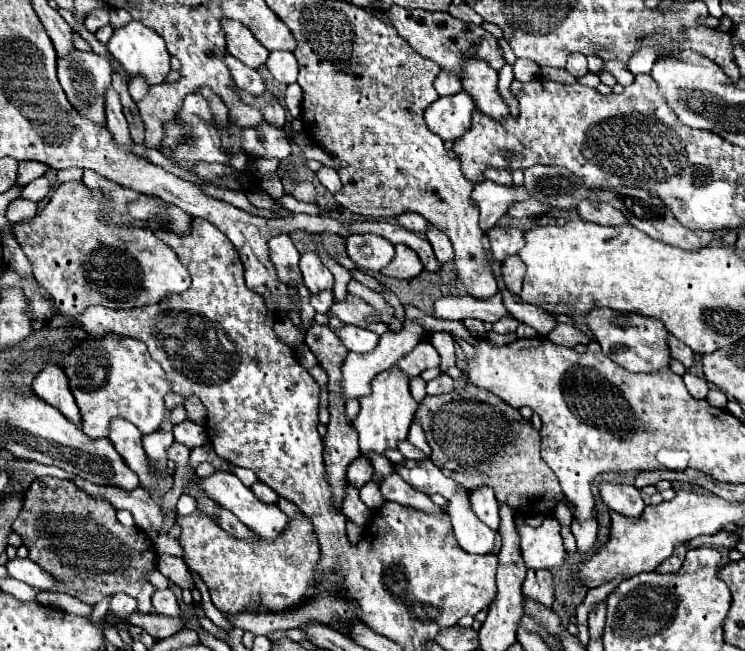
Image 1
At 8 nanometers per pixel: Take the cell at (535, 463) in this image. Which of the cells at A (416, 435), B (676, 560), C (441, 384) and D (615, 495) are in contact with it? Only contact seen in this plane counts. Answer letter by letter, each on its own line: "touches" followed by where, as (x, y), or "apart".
A: touches (424, 434)
B: apart
C: touches (442, 393)
D: apart

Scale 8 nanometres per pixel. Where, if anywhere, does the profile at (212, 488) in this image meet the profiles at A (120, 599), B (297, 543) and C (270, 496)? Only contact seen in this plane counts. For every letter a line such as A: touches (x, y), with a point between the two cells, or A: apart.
A: apart
B: touches (277, 534)
C: touches (260, 499)

